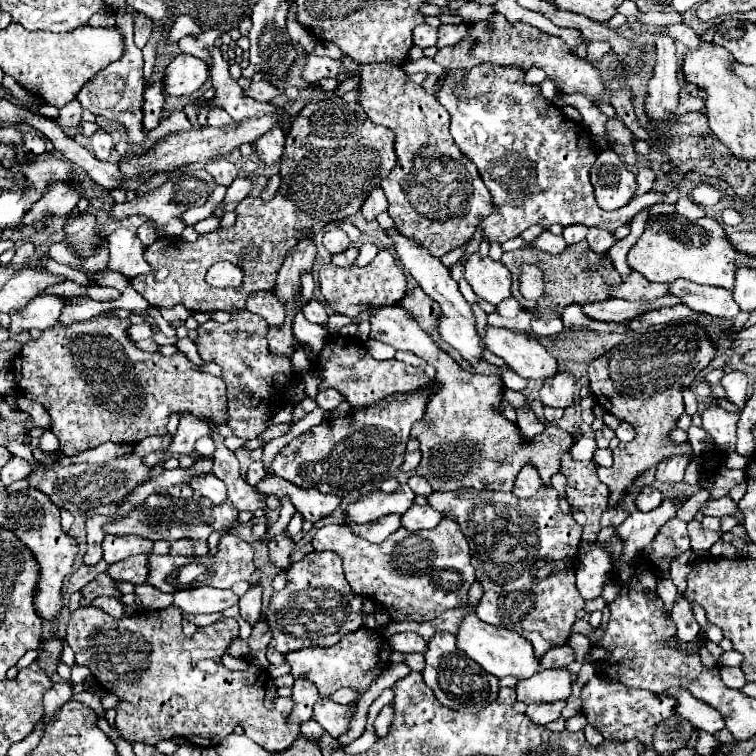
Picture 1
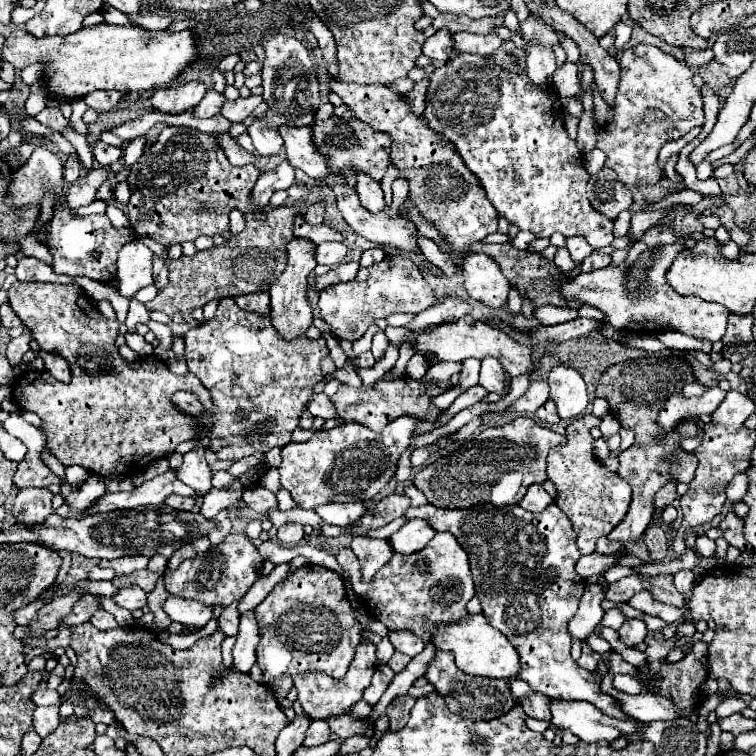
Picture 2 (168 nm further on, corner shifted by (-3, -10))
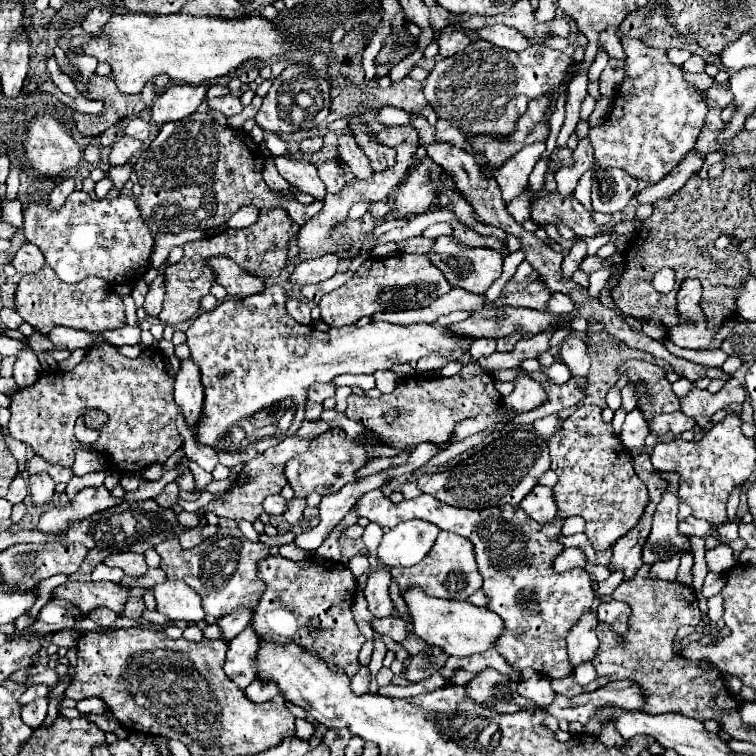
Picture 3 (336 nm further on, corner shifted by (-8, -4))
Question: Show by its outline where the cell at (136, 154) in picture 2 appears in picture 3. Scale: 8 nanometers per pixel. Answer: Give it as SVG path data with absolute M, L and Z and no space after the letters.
M124 164L124 166L118 166L118 168L112 168L112 170L108 172L108 178L112 180L112 188L120 192L120 190L124 188L124 182L128 180L130 172L132 172L132 166L130 166L130 164Z

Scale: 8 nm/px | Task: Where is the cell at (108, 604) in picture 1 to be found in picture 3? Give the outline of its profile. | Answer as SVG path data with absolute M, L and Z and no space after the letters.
M94 608L94 610L88 614L88 618L94 620L96 624L100 624L100 626L110 626L110 624L118 618L118 614L112 612L110 608Z

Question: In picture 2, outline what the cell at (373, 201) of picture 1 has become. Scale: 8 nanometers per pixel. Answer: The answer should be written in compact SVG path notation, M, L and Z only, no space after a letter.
M359 174L359 178L357 178L357 194L359 194L359 200L363 202L363 206L367 210L371 210L371 214L379 214L385 208L381 184L375 182L373 178L367 178L365 174Z

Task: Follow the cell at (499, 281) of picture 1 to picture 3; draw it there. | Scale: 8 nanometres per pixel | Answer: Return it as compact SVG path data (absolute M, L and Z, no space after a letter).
M438 236L426 258L446 276L446 280L452 286L464 288L474 294L484 294L492 286L492 282L498 280L502 274L502 254L500 252L492 248L468 248L468 246L454 242L450 236Z

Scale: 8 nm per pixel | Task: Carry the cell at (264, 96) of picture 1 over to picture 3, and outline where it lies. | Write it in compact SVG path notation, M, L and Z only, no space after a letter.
M228 94L228 96L218 96L218 98L210 98L210 100L206 100L206 104L208 104L208 108L224 114L226 118L242 112L242 102L240 102L240 98L230 96L230 94Z

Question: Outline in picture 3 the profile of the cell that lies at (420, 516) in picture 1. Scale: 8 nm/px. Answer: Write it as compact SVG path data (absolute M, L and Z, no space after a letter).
M408 520L388 530L378 546L378 560L388 566L406 566L418 564L432 548L438 536L438 528L424 520Z

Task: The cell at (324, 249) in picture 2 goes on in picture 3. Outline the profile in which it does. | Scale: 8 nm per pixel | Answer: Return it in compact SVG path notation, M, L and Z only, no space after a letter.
M326 254L316 260L306 260L294 268L288 282L296 284L296 286L306 286L306 284L314 284L314 282L320 284L320 282L332 278L332 274L336 274L336 266L338 266L338 256L334 256L334 254Z

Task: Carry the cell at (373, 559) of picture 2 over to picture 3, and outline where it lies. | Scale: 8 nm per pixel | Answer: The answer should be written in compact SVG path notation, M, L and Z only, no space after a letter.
M380 564L380 568L370 574L368 584L364 588L364 598L368 602L368 610L376 618L388 618L394 614L394 604L388 596L388 586L390 586L390 570L388 570L388 566Z

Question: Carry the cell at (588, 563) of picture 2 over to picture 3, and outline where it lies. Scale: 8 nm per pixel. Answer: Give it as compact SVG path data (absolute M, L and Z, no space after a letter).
M566 548L560 556L556 556L556 560L552 562L554 572L566 572L572 568L584 568L586 566L586 558L578 548Z

